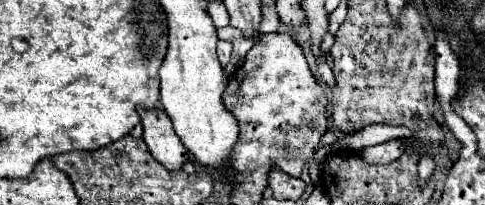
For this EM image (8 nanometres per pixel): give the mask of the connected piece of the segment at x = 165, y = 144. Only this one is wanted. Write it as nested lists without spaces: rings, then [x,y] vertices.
[[[138,107],[138,115],[144,127],[144,141],[152,153],[152,157],[162,163],[168,171],[176,171],[188,159],[188,151],[182,141],[176,137],[172,123],[162,107],[146,109]]]

